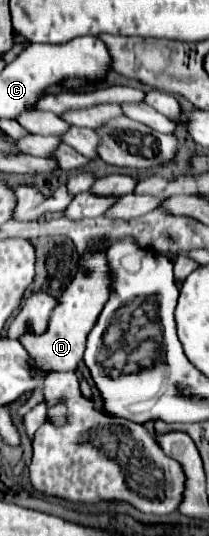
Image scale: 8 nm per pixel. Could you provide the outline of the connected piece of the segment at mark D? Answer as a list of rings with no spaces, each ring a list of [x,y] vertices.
[[[103,249],[87,255],[79,263],[83,263],[89,269],[89,273],[87,275],[77,273],[75,279],[67,285],[67,289],[61,295],[55,311],[51,313],[49,329],[43,335],[23,335],[19,339],[23,343],[23,347],[29,351],[29,355],[31,355],[31,363],[37,365],[43,371],[77,369],[79,361],[83,359],[85,339],[87,339],[89,331],[93,329],[105,301],[109,299],[111,281],[109,281],[109,275],[107,275],[107,263],[105,263]]]

